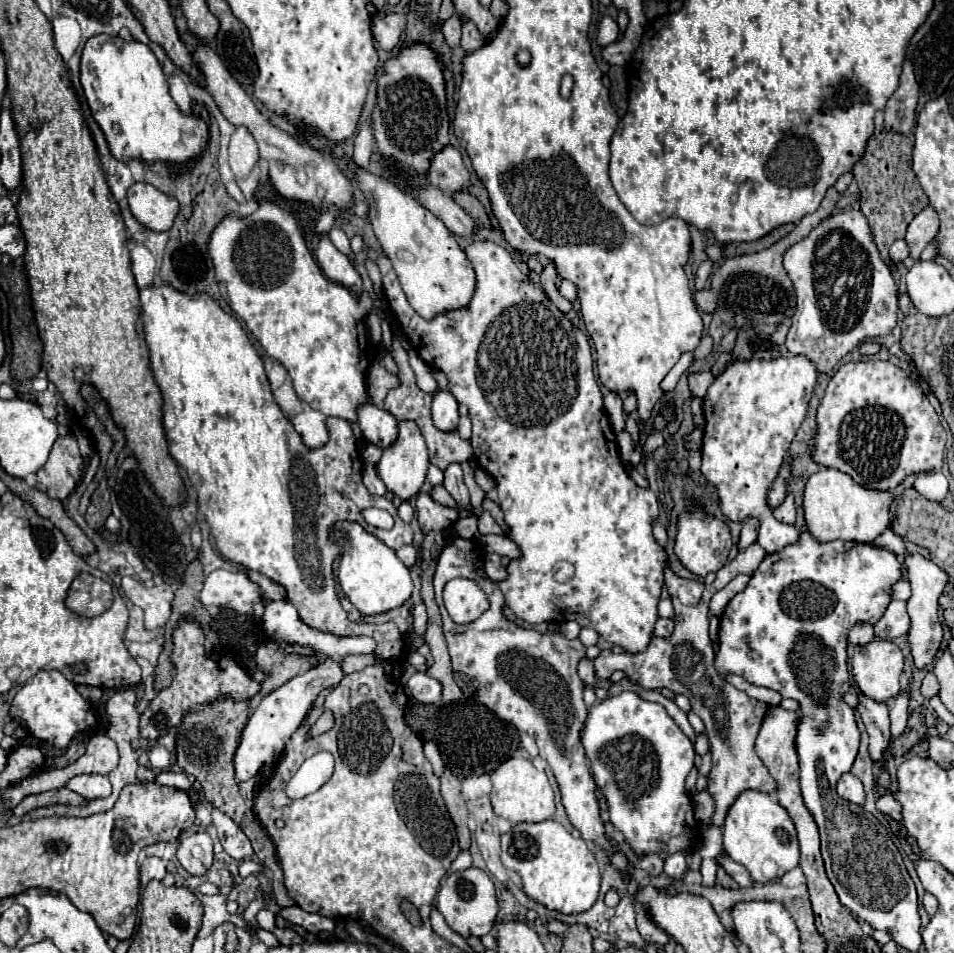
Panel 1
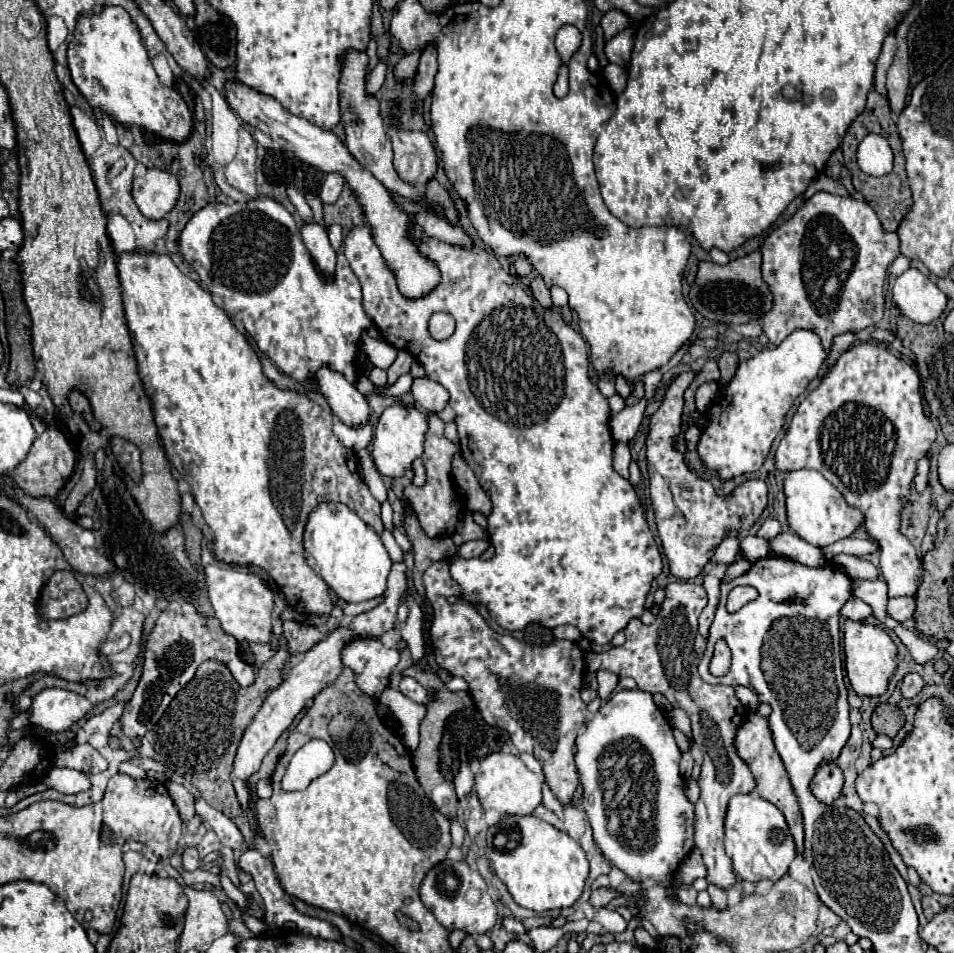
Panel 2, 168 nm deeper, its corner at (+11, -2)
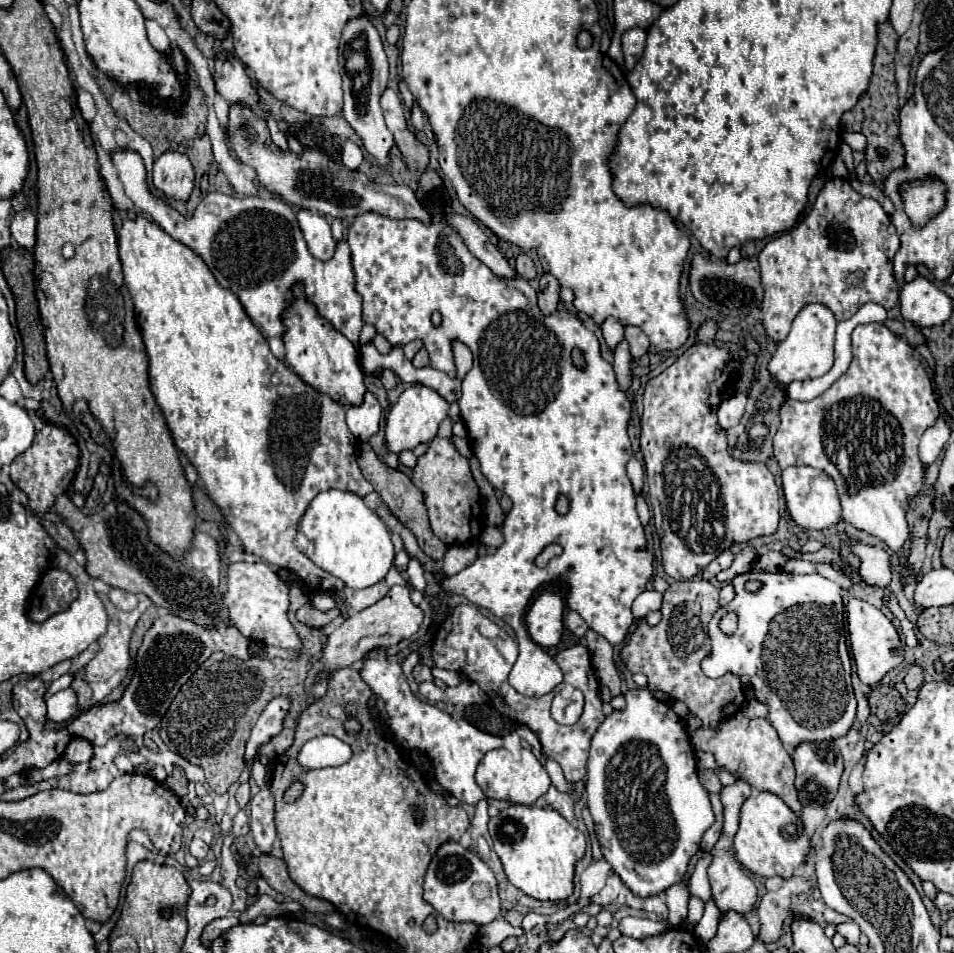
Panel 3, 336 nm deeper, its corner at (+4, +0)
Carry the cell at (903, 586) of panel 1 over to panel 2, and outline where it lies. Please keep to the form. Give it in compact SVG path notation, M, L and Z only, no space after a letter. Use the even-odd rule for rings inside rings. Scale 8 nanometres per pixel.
M836 554L832 558L832 564L842 568L848 576L858 578L858 580L876 580L878 578L878 570L874 568L872 562L858 560L856 556L850 556L850 554Z

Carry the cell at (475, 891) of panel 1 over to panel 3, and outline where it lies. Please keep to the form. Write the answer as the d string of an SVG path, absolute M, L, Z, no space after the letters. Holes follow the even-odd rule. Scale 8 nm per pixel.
M457 842L443 844L433 856L423 884L423 900L429 902L445 920L453 922L473 922L477 926L491 924L499 918L499 896L497 880L491 868L473 852Z

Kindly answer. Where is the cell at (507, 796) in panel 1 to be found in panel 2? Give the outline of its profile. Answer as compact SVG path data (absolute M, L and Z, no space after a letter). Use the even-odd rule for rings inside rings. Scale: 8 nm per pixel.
M492 752L488 754L474 780L476 794L484 808L494 808L500 814L532 814L532 810L542 802L542 780L526 768L526 764L516 754L506 752Z

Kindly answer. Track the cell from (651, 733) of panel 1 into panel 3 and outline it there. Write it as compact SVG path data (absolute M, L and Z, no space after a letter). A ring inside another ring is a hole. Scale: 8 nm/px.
M647 688L629 690L625 694L625 700L627 700L627 706L623 710L615 710L613 714L609 714L601 722L597 732L593 734L591 750L589 750L589 762L587 762L587 806L589 806L589 812L595 820L595 832L597 832L597 840L601 844L601 852L603 852L605 860L611 864L611 868L621 876L621 880L637 896L653 896L653 894L659 894L659 892L667 890L671 884L683 880L683 876L687 872L687 866L689 866L689 860L691 860L693 854L697 854L701 836L715 822L715 816L713 816L713 810L711 810L711 804L709 804L709 794L697 780L695 754L693 754L691 744L689 744L689 736L687 736L687 730L683 726L683 720L679 720L679 716L669 706L665 706L663 702L653 698L653 694Z

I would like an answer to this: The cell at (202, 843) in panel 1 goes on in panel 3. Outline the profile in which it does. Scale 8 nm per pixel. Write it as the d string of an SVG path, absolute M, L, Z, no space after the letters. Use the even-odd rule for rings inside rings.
M193 838L191 846L189 846L189 852L191 852L191 854L197 858L197 860L203 860L203 858L207 856L207 852L209 852L209 846L207 846L203 840Z

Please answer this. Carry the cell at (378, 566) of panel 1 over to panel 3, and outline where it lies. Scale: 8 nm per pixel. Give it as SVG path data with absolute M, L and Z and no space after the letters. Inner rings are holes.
M319 492L301 518L301 532L311 542L307 556L331 576L341 578L349 588L369 588L385 580L387 572L393 568L395 550L389 528L373 510L367 508L363 498L351 492Z

